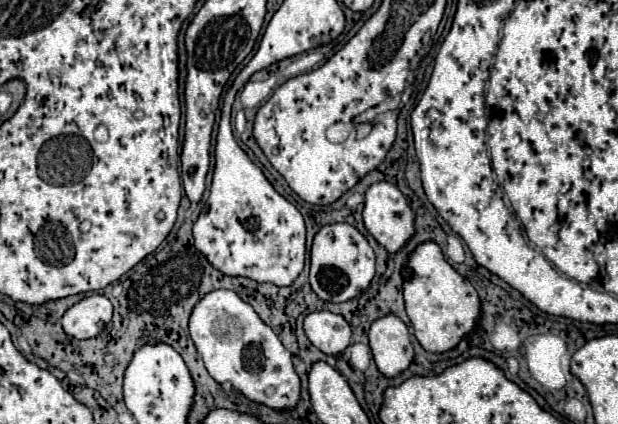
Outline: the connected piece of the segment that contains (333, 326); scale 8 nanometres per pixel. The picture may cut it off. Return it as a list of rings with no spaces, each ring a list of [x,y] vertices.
[[[328,310],[306,314],[304,332],[308,340],[326,354],[344,352],[352,338],[348,322],[340,314],[332,314]]]

